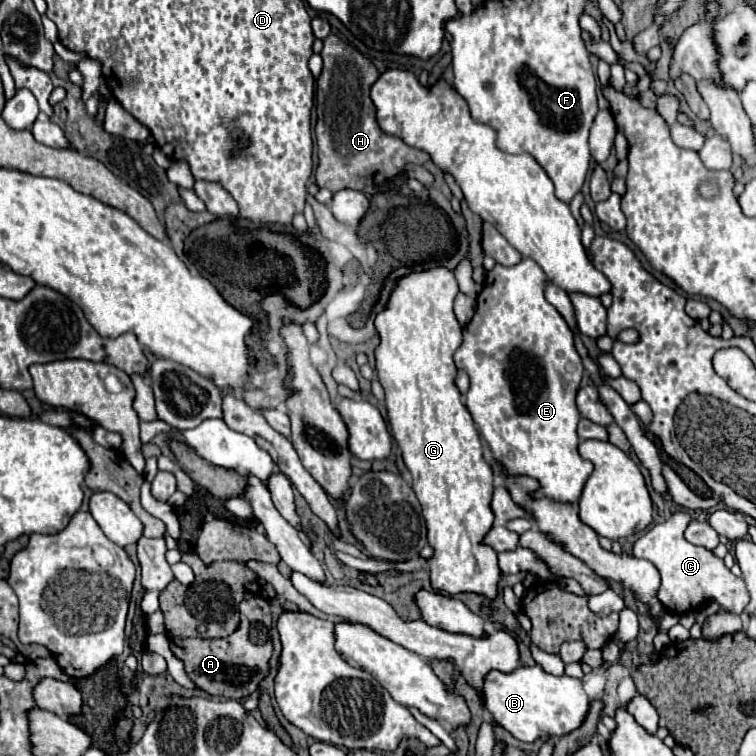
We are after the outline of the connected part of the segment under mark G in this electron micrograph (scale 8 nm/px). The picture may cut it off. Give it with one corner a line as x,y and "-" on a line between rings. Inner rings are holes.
434,268
434,270
426,270
426,272
414,272
414,274
408,274
404,276
396,290
392,292
392,298
386,306
384,312
380,312
376,316
376,330
380,334
380,346
376,348
376,370
378,370
378,380
380,384
384,386
386,390
386,408
388,408
388,422
390,422
390,428
392,428
392,434
402,450
402,458
404,458
404,464
406,468
410,470
412,474
412,488
416,492
416,498
420,500
422,504
422,516
426,520
426,528
428,528
428,544
432,546
434,554
428,558
428,568
430,568
430,586
432,590
436,592
442,592
442,594
448,594
448,596
454,596
454,594
460,594
460,592
474,592
474,594
480,594
484,596
488,602
494,602
496,596
498,596
498,582
502,578
502,570
498,568
498,552
494,548
490,548
488,544
484,544
484,536
488,534
488,530
492,528
492,522
494,522
494,512
490,508
490,500
492,500
492,468
490,464
484,460
484,448
482,448
482,440
480,440
480,432
468,412
468,408
462,404
460,400
460,392
458,388
454,386
454,378
456,378
456,366
454,366
454,352
456,348
462,344
462,328
454,316
454,310
452,310
452,302
458,294
458,284
454,280
454,274
446,268

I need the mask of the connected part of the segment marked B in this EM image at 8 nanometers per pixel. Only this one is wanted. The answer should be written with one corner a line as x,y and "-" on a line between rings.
520,666
512,674
502,674
498,670
490,672
484,682
484,696
484,708
490,716
522,742
534,742
542,736
566,736
582,726
590,708
590,698
584,692
582,680
552,676
540,666

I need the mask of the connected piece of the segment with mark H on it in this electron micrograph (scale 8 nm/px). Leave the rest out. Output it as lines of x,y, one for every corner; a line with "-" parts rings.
334,34
324,40
324,50
320,56
324,60
324,66
320,76
316,78
318,122
314,128
318,144
316,184
320,188
328,188
332,192
344,188
362,190
370,184
370,178
378,186
384,180
400,174
408,162
424,164
426,160
430,160
428,152
408,146
398,136
390,136
378,128
374,104
370,100
370,88
374,80
378,80
380,72
368,58
364,58
358,50
354,50

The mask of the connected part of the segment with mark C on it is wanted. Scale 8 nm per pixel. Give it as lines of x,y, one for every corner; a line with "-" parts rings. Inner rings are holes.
676,512
666,522
652,526
634,544
634,556
650,560
660,572
662,582
656,592
658,600
670,614
676,616
696,612
698,608
706,606
706,600
720,604
720,608
726,612
742,614
742,610
750,602
744,580
734,576
730,568
726,568
724,560
718,558
712,550
694,546
684,538
684,530
688,528
690,520
692,518
688,512

